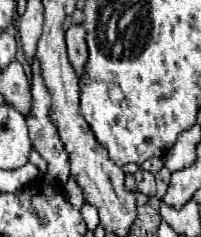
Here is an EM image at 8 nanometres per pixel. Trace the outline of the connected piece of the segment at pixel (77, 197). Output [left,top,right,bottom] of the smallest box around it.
[64,177,84,209]

